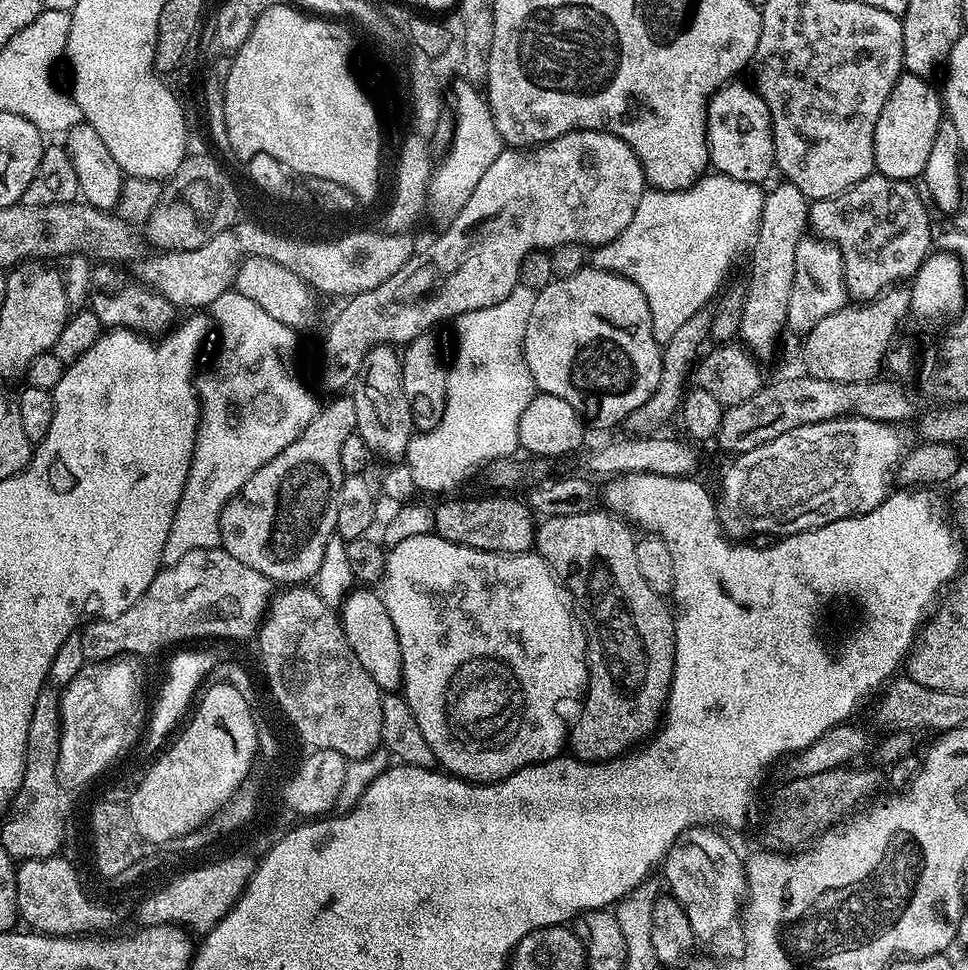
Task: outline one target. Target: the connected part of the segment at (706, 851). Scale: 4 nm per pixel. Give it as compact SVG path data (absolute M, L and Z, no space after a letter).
M712 826L702 828L688 828L670 846L670 850L664 855L662 873L664 880L668 883L667 891L682 906L686 918L690 920L693 937L697 941L712 940L719 932L724 932L732 923L737 923L742 909L746 904L748 894L748 874L745 861L740 860L738 853L732 849L732 844L727 840L723 831Z

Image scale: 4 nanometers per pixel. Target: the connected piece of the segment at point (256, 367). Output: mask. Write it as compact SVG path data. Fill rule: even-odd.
M235 290L223 292L218 294L218 298L214 298L214 302L210 305L210 320L215 331L216 328L220 331L220 349L216 352L216 361L213 362L212 369L205 376L203 373L196 380L196 395L200 397L200 425L196 431L194 454L190 462L190 474L186 478L182 498L174 510L174 522L170 526L170 538L166 538L166 546L162 550L162 561L165 565L178 562L186 554L190 554L190 550L221 547L220 519L222 518L222 510L228 505L230 498L234 498L238 494L238 490L242 490L242 486L246 486L246 482L250 482L250 478L254 478L254 474L258 470L262 470L262 466L266 466L266 462L270 462L270 458L278 458L278 454L282 454L282 450L286 450L286 446L290 446L290 442L297 440L310 422L314 421L322 407L321 401L316 401L315 394L300 381L300 372L296 369L296 351L300 348L300 340L296 337L299 336L297 329L286 326L286 322L278 322L278 318L270 318L270 314L266 314L266 310L262 310L262 306L258 306L258 302L254 302L254 298L246 298L246 294Z

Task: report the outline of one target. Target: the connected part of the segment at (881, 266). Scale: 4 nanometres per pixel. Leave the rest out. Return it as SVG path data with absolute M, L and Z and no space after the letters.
M873 172L842 195L816 200L809 205L809 229L819 239L835 245L842 254L844 287L848 289L848 295L853 301L872 300L886 289L910 280L931 253L930 216L920 198L919 189L916 190L914 187L916 186L911 181L890 179Z

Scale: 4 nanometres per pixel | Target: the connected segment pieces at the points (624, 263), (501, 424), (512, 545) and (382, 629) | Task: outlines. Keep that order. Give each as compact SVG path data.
M705 174L686 190L674 190L673 192L645 191L642 202L638 202L638 210L634 210L634 218L630 218L630 226L626 226L626 230L622 230L622 234L618 234L618 238L614 238L608 244L599 245L599 247L595 249L595 267L615 270L619 272L620 275L625 276L630 282L634 282L638 286L638 290L642 290L642 294L646 294L646 302L653 310L660 310L660 308L703 309L705 307L703 304L706 303L708 299L709 303L725 283L725 280L728 278L726 277L728 271L731 270L732 263L736 260L736 255L738 255L743 248L745 251L745 249L749 247L750 241L755 237L756 228L760 225L760 219L762 218L764 194L765 189L761 187L760 184L742 182L738 178L730 178L723 174Z
M517 287L509 296L502 298L502 302L498 302L494 306L486 306L482 310L470 310L466 314L456 317L454 327L456 327L456 353L453 354L452 360L450 356L450 367L448 368L448 385L446 386L446 398L444 399L444 413L438 422L438 426L421 431L419 434L413 435L412 441L408 444L408 449L402 457L403 463L407 464L410 470L410 478L414 478L414 486L421 493L423 492L444 492L440 494L448 494L451 488L456 488L471 472L483 469L494 460L503 460L512 458L517 455L520 448L520 439L518 438L518 418L522 418L522 410L526 410L526 406L532 401L532 397L536 395L538 389L534 378L530 374L530 366L526 366L526 358L524 357L524 335L526 334L526 322L530 322L530 314L534 310L534 302L536 301L536 293L528 288Z
M492 494L496 496L480 496L477 500L448 500L452 498L444 498L440 505L435 505L432 513L432 527L435 535L446 538L446 542L454 542L455 544L461 544L462 546L470 546L474 550L482 550L483 552L502 552L505 554L511 554L514 552L526 552L529 551L535 545L536 542L536 526L538 523L537 517L534 515L531 508L523 499L515 500L515 495L512 494Z
M356 586L339 605L340 625L346 634L346 642L350 642L350 650L354 650L354 658L362 662L362 670L374 678L381 693L396 694L401 691L402 648L398 646L398 633L394 631L394 622L390 622L390 614L386 614L381 593L368 586Z

